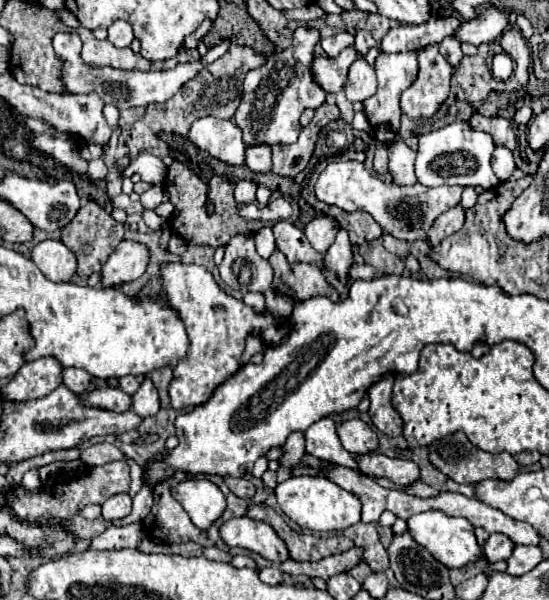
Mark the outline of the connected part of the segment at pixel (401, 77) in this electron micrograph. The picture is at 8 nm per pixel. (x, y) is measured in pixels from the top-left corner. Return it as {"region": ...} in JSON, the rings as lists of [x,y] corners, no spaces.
{"region":[[[416,51],[386,54],[381,52],[376,61],[378,91],[364,101],[364,111],[372,127],[386,123],[394,131],[400,127],[400,95],[416,79]]]}

